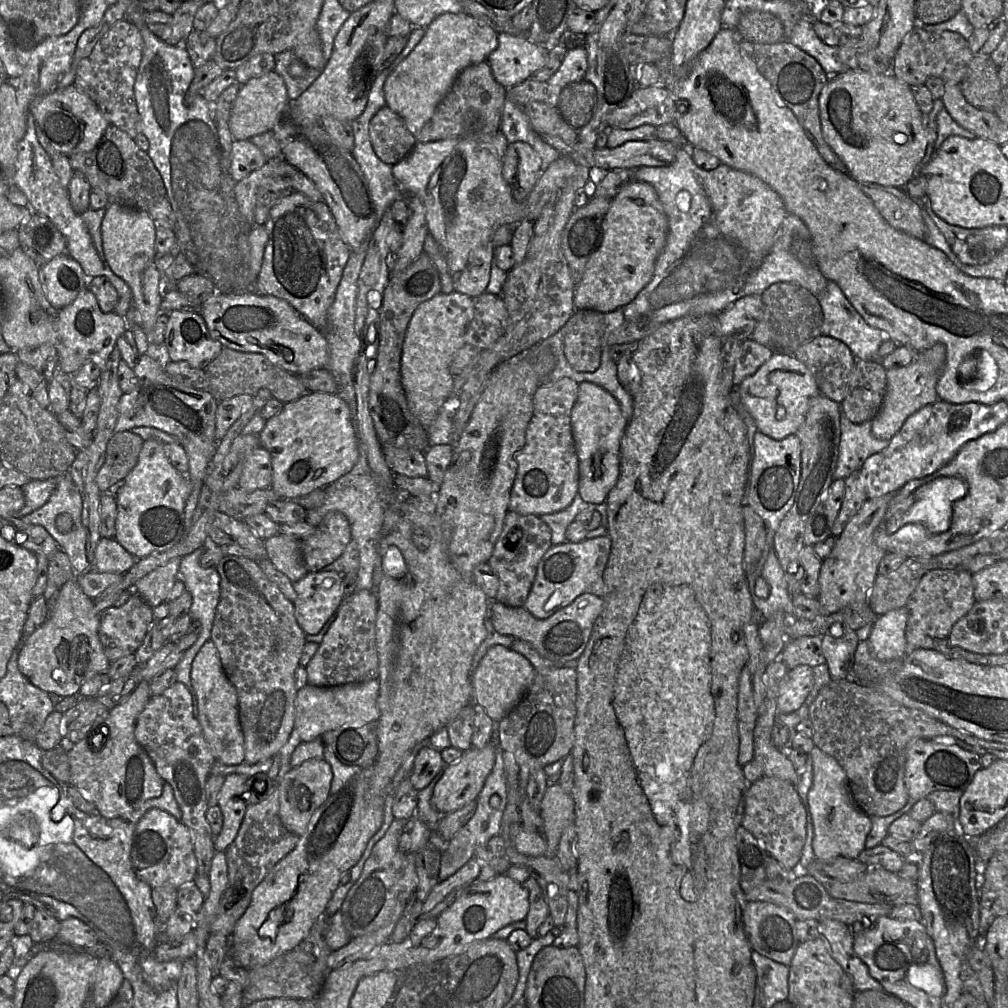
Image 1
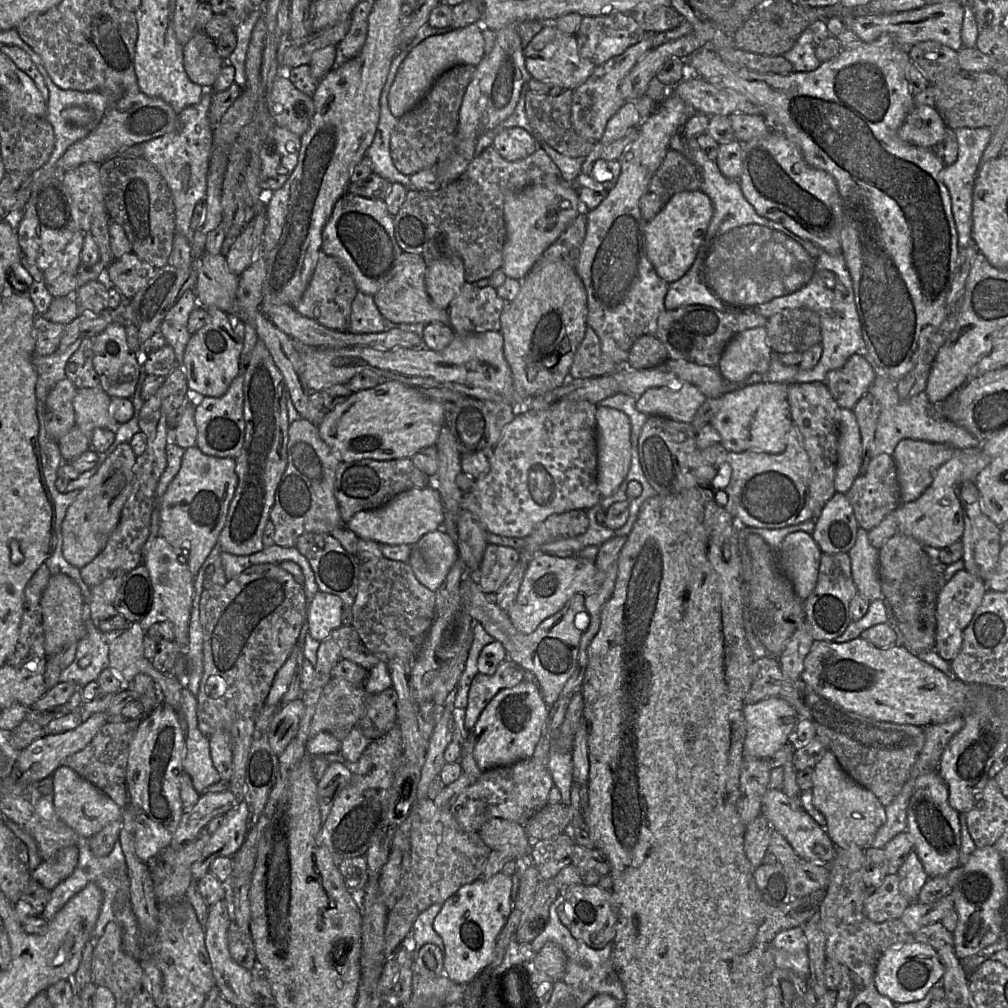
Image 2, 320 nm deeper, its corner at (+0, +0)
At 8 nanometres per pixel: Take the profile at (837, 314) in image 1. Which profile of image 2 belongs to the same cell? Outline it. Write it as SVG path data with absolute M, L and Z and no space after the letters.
M876 373L868 393L880 405L880 414L870 452L871 459L879 454L893 456L897 444L903 439L943 443L956 449L979 447L982 443L981 440L965 429L942 417L938 413L937 408L929 402L925 392L920 392L909 400L902 400L897 392L897 381L885 374Z

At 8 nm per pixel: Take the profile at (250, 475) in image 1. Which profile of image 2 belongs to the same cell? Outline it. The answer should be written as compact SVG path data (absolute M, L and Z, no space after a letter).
M305 419L292 422L288 428L287 466L275 492L274 505L269 520L275 527L274 542L281 547L295 547L297 539L304 533L330 534L342 522L337 500L334 495L336 470L341 460L322 440L318 426Z

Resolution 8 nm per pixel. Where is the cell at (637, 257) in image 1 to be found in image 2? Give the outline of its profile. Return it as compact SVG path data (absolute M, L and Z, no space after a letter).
M701 191L679 192L645 226L646 254L658 276L672 283L693 265L713 216L710 198Z

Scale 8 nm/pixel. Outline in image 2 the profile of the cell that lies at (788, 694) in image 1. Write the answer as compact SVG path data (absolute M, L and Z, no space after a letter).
M769 697L753 704L744 706L746 720L746 738L743 748L744 758L768 759L776 751L793 739L798 720L794 707L780 697Z

